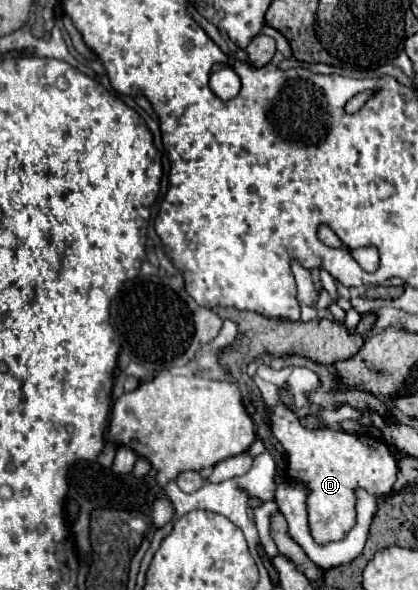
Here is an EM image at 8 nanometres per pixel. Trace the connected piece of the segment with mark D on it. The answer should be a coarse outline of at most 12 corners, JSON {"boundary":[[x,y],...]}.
{"boundary":[[269,417],[319,545],[355,525],[355,485],[393,487],[395,451],[373,433]]}

